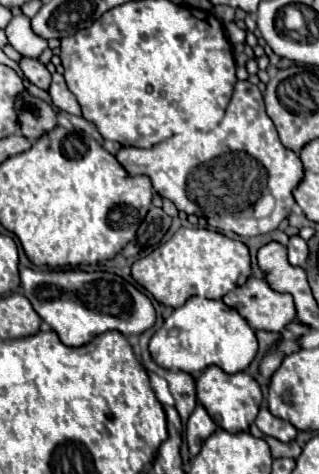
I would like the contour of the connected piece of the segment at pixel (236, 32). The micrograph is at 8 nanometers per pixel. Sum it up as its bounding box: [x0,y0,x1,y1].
[225,21,246,44]

